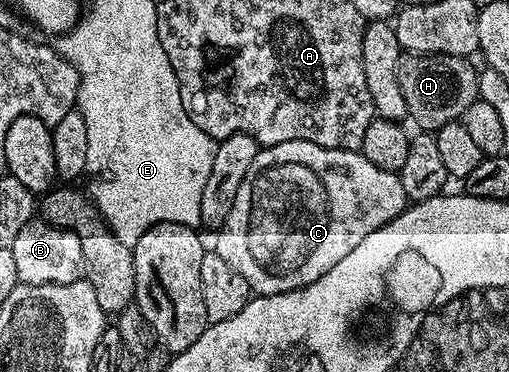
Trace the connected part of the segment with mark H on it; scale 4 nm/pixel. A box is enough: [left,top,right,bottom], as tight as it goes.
[398,53,480,132]

